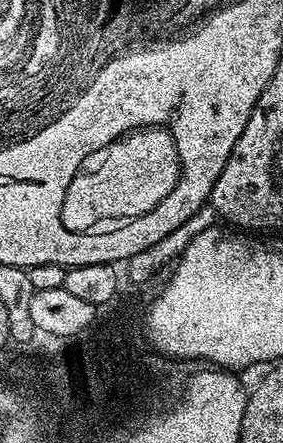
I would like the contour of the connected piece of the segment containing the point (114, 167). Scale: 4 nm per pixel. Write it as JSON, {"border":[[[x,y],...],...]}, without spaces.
{"border":[[[162,127],[141,128],[119,137],[109,143],[105,148],[89,152],[84,159],[80,172],[71,179],[70,185],[63,197],[60,220],[69,234],[80,232],[86,223],[94,223],[100,217],[112,217],[112,215],[130,215],[144,211],[148,207],[156,208],[160,203],[160,197],[177,183],[182,173],[182,160],[178,157],[177,145],[173,141],[169,130]]]}

